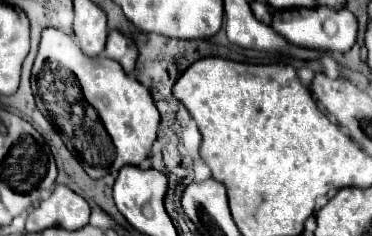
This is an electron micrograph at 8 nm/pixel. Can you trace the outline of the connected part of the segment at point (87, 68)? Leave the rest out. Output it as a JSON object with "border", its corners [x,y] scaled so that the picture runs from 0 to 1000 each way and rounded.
{"border":[[[116,119],[99,246],[142,246],[142,263],[164,263],[196,331],[207,331],[207,381],[250,466],[261,466],[261,500],[272,500],[272,534],[282,534],[282,568],[293,568],[293,602],[315,619],[315,669],[304,669],[304,720],[325,720],[341,695],[374,703],[395,661],[422,585],[427,542],[427,475],[411,441],[401,381],[374,356],[363,331],[341,322],[320,263],[293,254],[282,237],[239,246],[218,220],[212,186],[153,119]]]}

